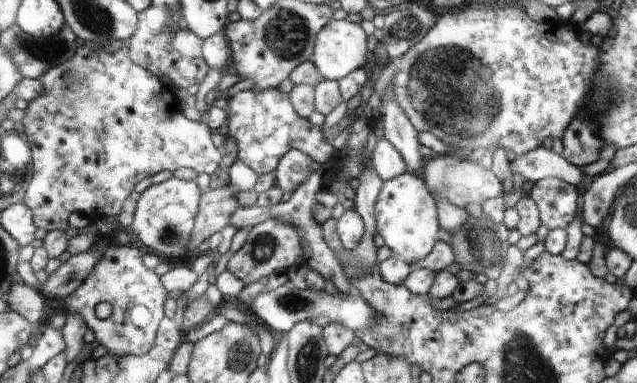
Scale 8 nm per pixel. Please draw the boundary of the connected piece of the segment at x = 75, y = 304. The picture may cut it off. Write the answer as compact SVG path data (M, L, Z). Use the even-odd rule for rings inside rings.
M117 245L108 247L99 257L94 271L64 302L68 308L67 315L79 315L93 331L97 343L107 349L107 354L125 357L142 356L153 349L159 321L164 318L163 303L167 297L169 291L165 291L159 277L141 263L141 253L134 246ZM99 303L111 305L111 315L107 319L99 319L95 314Z

